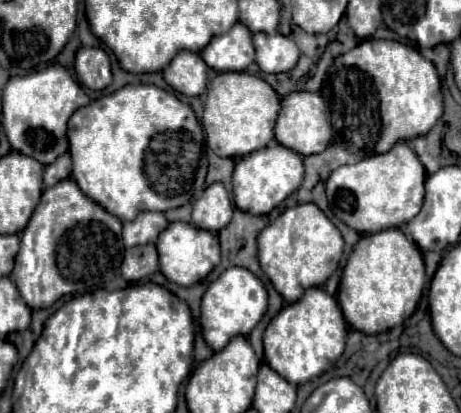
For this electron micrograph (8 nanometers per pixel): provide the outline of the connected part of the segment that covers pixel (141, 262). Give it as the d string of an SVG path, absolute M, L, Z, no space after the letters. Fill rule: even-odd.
M153 244L125 250L121 274L127 282L137 282L157 270L159 270L159 258L157 258L157 248Z

